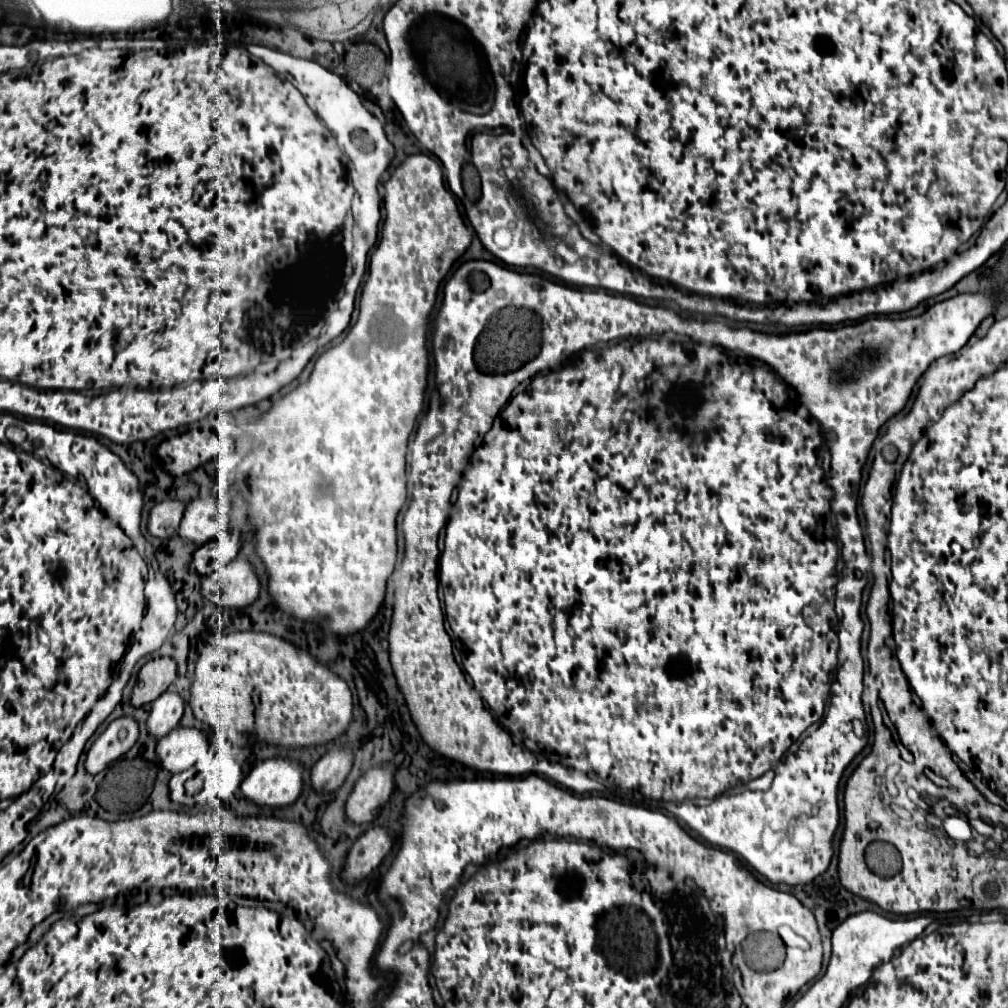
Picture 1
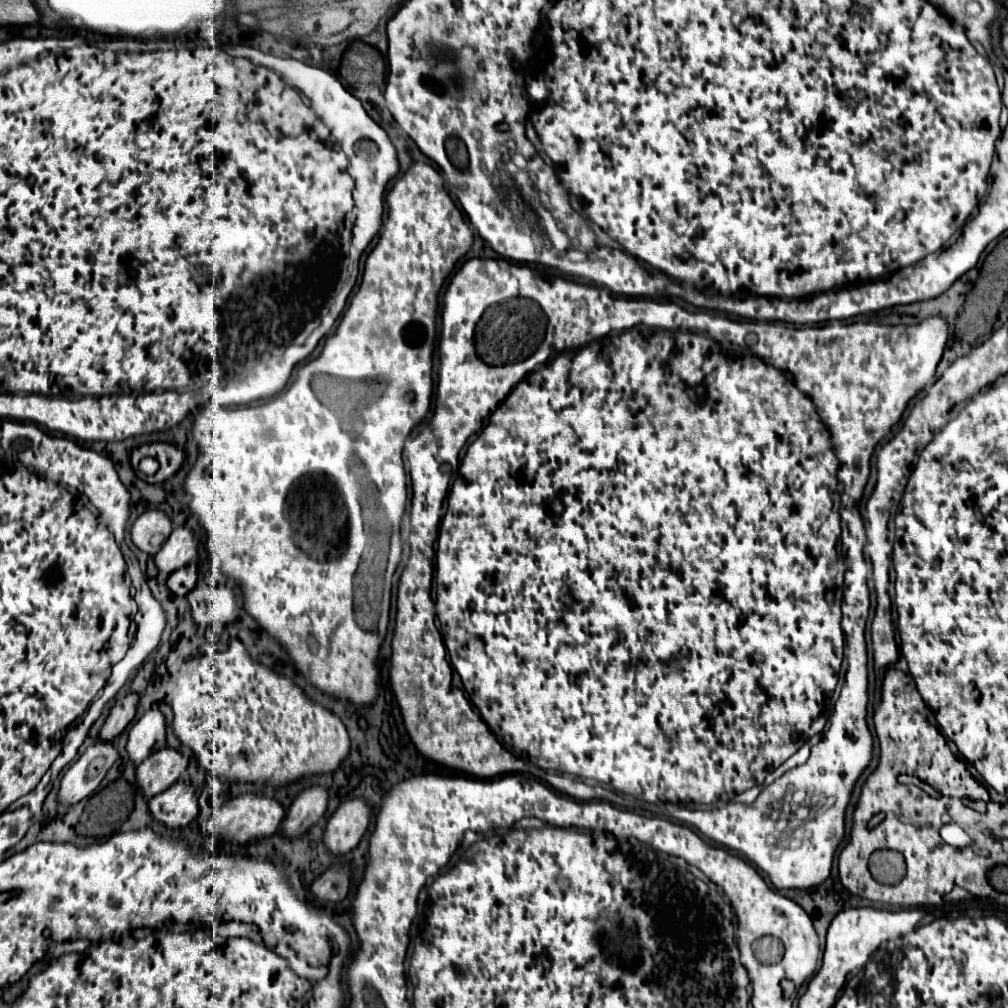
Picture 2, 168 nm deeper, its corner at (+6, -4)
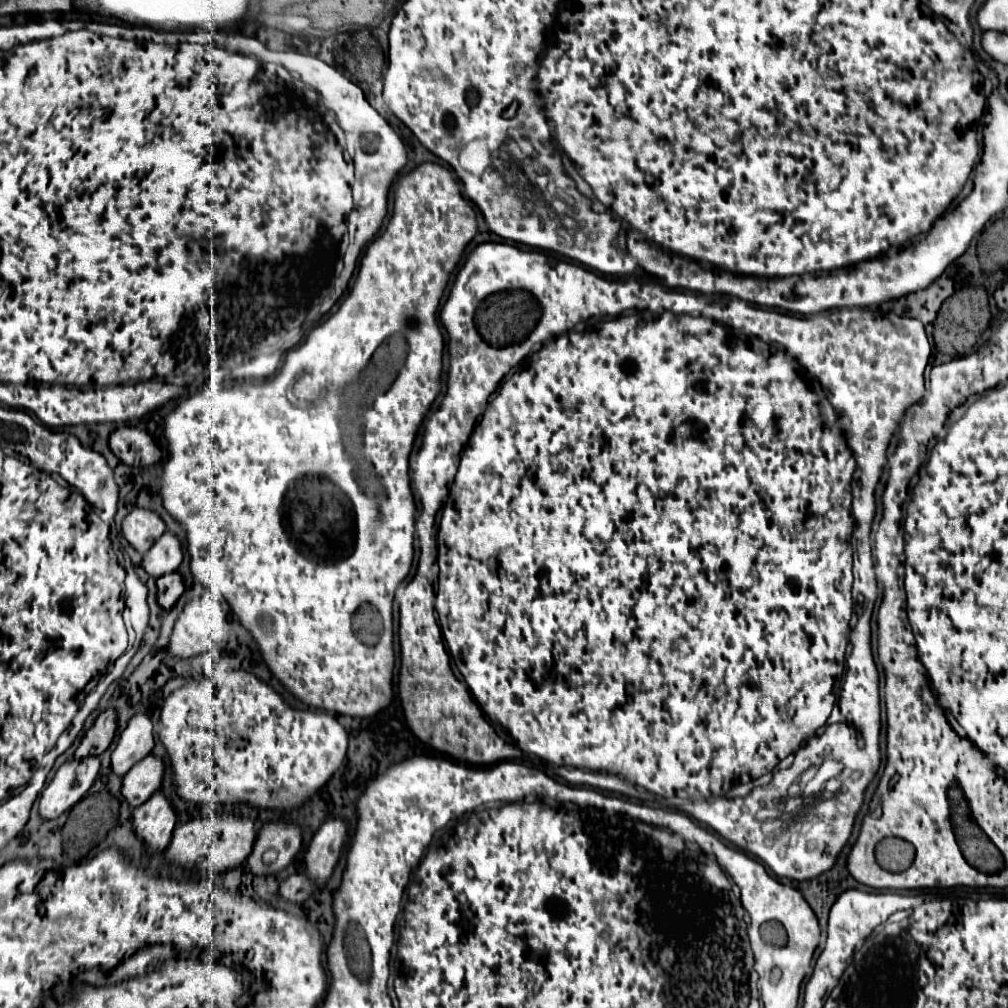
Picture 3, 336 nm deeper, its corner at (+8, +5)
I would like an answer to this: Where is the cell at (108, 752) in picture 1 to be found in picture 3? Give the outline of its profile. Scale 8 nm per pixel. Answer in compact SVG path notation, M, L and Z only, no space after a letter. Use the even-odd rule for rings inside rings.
M99 757L67 761L61 765L53 781L39 797L39 815L43 819L57 819L61 813L71 809L89 791L99 773L99 767Z

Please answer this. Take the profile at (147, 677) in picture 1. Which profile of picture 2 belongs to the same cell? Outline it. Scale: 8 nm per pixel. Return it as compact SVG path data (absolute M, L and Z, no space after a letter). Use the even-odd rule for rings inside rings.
M129 692L127 696L123 696L123 698L119 698L115 702L115 706L109 712L107 722L101 728L101 738L115 740L129 726L129 722L135 718L135 710L137 710L139 698L141 698L141 694Z

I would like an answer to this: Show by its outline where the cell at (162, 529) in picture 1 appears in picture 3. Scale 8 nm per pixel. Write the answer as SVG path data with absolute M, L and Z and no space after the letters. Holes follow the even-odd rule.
M133 509L123 519L121 533L131 543L131 547L143 555L165 533L165 523L149 509Z

